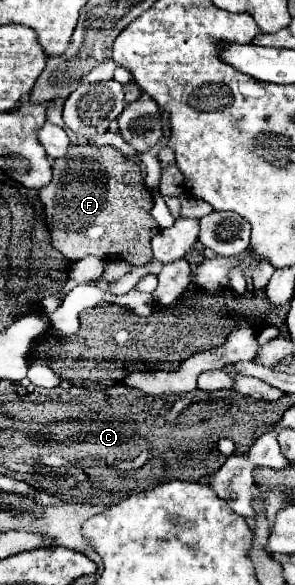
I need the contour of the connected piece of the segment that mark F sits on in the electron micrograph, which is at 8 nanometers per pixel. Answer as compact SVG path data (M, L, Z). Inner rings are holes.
M92 144L70 146L64 158L54 160L54 176L48 186L38 192L44 204L46 224L50 224L50 242L70 262L82 260L84 256L96 256L100 260L122 258L134 266L144 266L152 260L150 240L158 234L158 224L152 218L152 194L146 190L140 168L134 160L124 156L112 146L96 148Z

